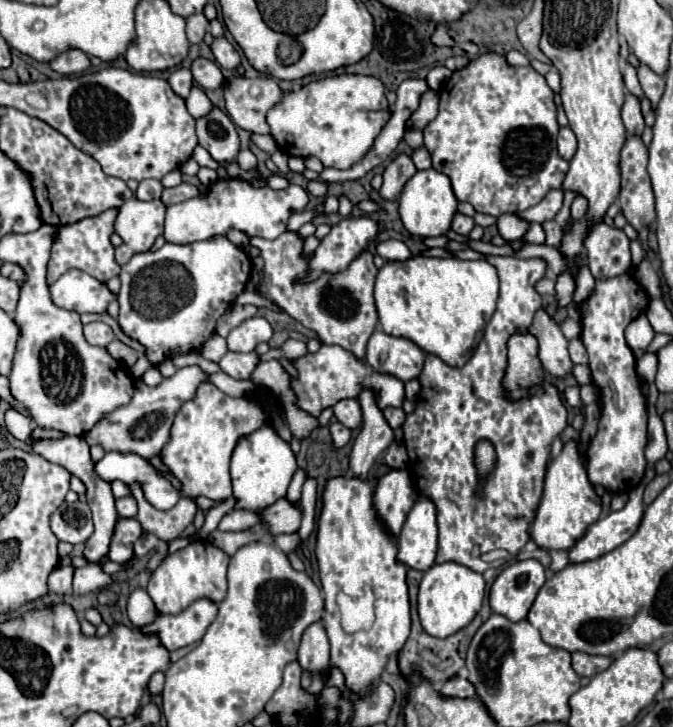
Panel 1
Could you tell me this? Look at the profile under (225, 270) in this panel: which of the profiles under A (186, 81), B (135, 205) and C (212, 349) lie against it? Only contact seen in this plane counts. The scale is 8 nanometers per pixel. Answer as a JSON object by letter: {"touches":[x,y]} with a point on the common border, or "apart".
{"A":"apart","B":{"touches":[134,254]},"C":{"touches":[206,341]}}

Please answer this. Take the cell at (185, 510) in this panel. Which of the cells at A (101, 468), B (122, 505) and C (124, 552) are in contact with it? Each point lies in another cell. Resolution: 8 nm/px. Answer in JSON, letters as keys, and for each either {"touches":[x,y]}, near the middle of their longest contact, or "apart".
{"A":{"touches":[149,502]},"B":{"touches":[137,505]},"C":{"touches":[140,524]}}

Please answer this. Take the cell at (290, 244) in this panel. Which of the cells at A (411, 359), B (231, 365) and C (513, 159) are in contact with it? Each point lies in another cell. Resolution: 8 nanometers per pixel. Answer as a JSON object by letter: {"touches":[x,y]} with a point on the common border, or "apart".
{"A":{"touches":[368,341]},"B":"apart","C":"apart"}

